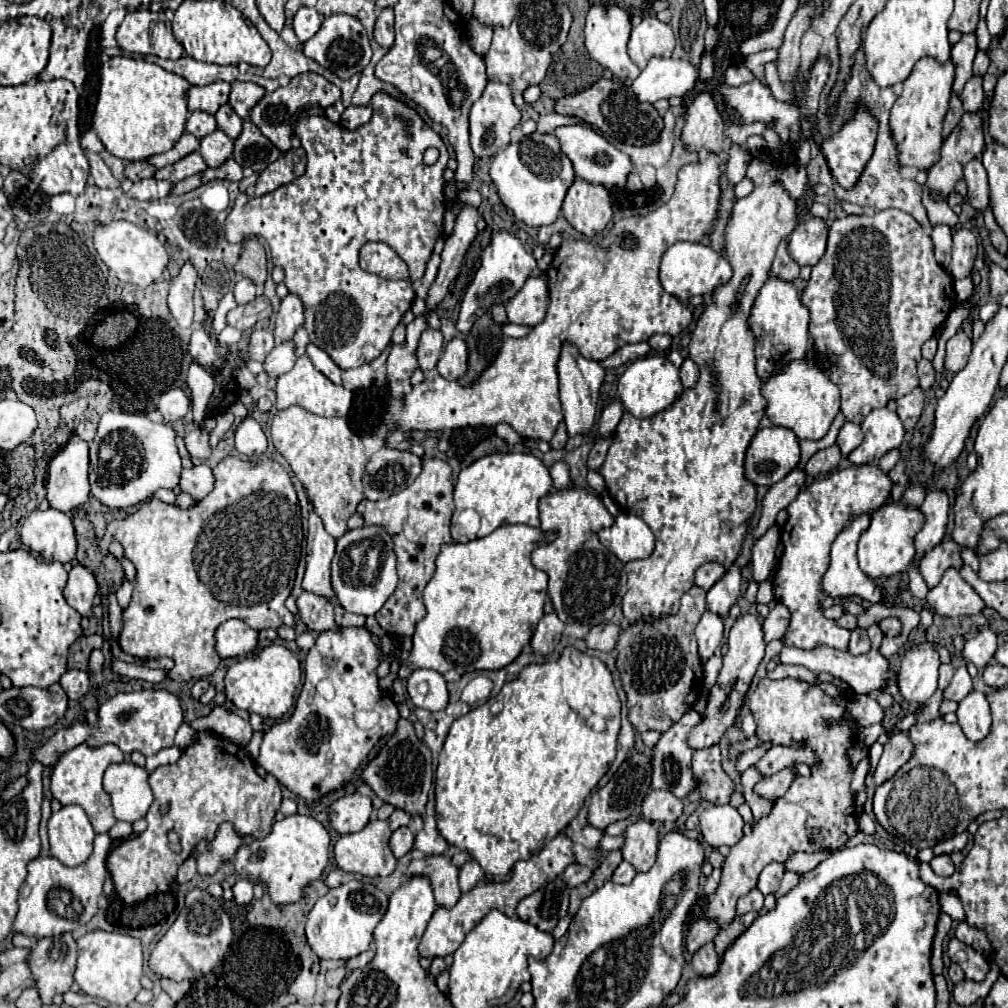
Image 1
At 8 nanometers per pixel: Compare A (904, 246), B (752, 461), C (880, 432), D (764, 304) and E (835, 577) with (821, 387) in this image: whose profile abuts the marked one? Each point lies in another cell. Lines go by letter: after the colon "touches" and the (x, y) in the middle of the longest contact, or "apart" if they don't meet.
A: touches (836, 385)
B: touches (788, 429)
C: apart
D: touches (784, 365)
E: apart

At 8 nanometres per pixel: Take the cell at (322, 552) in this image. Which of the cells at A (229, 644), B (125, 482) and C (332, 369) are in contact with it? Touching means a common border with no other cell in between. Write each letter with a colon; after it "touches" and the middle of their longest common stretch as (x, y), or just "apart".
A: apart
B: apart
C: apart

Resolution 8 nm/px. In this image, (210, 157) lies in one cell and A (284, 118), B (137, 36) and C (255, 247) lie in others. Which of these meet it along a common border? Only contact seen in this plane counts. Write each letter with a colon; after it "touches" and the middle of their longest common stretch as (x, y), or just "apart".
A: apart
B: apart
C: apart

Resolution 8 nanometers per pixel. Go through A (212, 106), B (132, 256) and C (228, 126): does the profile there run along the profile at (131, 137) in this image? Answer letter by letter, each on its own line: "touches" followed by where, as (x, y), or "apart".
A: touches (187, 99)
B: apart
C: apart

